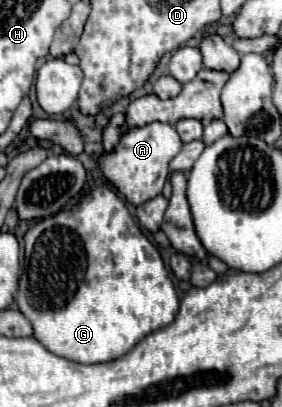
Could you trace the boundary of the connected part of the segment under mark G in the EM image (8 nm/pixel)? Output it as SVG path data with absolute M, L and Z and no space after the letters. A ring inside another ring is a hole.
M99 186L95 188L89 196L85 196L79 204L75 204L71 210L63 210L51 218L39 220L37 224L33 224L27 234L25 234L25 272L19 280L19 292L17 292L17 304L19 310L23 312L23 316L31 322L33 326L33 336L53 354L59 354L61 358L79 362L79 364L99 364L99 362L109 362L115 360L123 354L127 354L127 350L131 350L135 346L135 342L139 342L139 338L145 338L147 334L151 334L151 330L159 330L159 326L169 326L179 310L179 298L177 292L173 288L173 282L165 270L165 264L157 252L157 248L147 240L147 236L139 230L139 226L133 222L133 216L129 214L125 202L117 196L117 192L113 192L109 186Z

